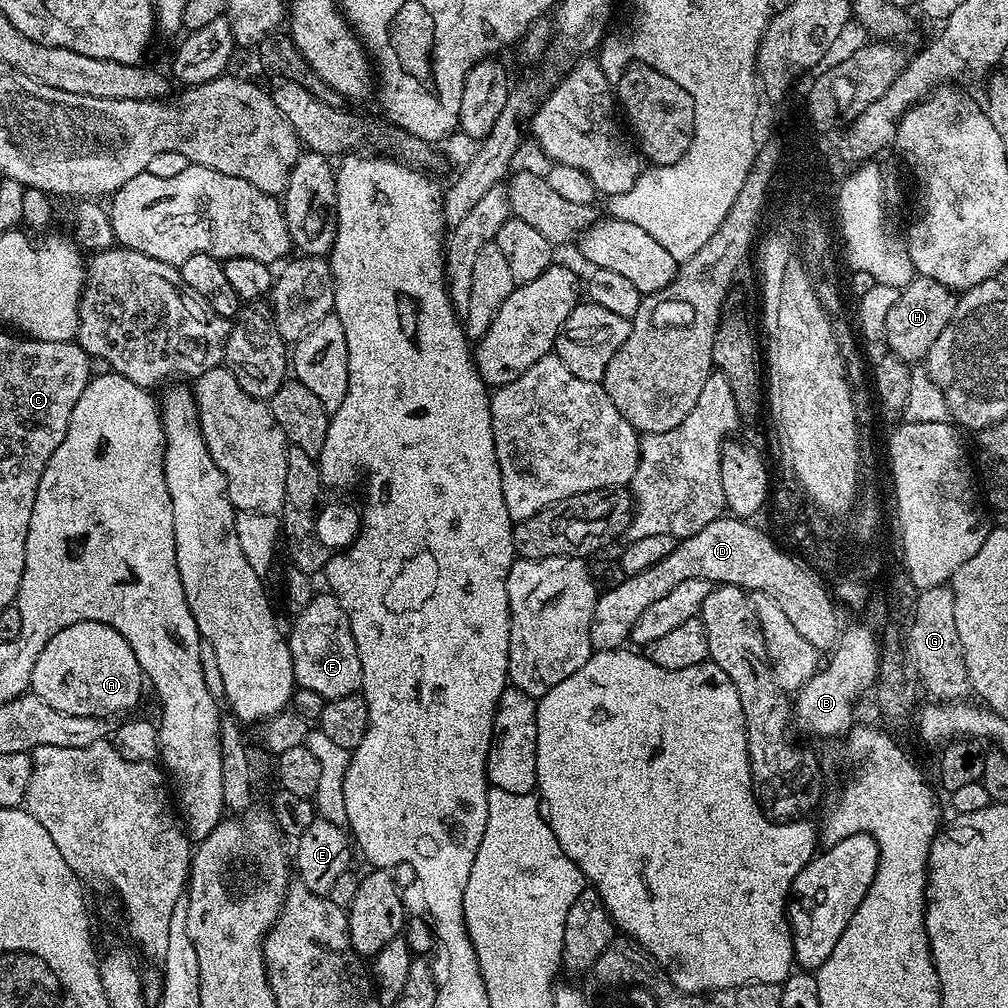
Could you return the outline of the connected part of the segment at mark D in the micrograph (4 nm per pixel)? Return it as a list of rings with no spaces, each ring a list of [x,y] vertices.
[[[731,514],[719,516],[714,522],[710,522],[710,526],[702,526],[702,530],[698,530],[698,534],[683,537],[677,543],[676,548],[670,550],[670,554],[666,554],[666,558],[662,558],[662,562],[654,562],[654,566],[650,566],[650,570],[642,570],[642,574],[624,576],[621,584],[614,585],[609,592],[601,591],[596,597],[594,618],[590,622],[590,642],[593,649],[597,652],[605,652],[611,648],[627,645],[634,630],[634,622],[638,622],[638,618],[642,618],[643,612],[652,603],[658,602],[658,598],[670,594],[670,590],[674,590],[674,586],[678,586],[690,578],[710,580],[713,585],[733,584],[749,593],[766,594],[770,598],[774,598],[774,602],[778,602],[778,606],[782,606],[782,610],[786,610],[786,618],[790,618],[790,623],[798,629],[798,634],[802,634],[802,638],[806,638],[806,642],[810,642],[810,646],[814,646],[818,650],[835,649],[842,631],[842,623],[840,624],[840,616],[836,613],[838,604],[829,585],[827,588],[820,581],[822,576],[817,569],[801,562],[791,551],[781,547],[765,529],[764,532],[760,528],[755,528],[747,519],[737,518]]]

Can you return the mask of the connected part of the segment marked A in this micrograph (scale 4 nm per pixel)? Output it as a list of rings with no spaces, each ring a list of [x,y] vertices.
[[[74,622],[74,626],[66,626],[66,630],[58,630],[50,642],[46,642],[42,654],[38,654],[38,662],[34,662],[32,671],[31,695],[42,698],[54,710],[62,710],[66,714],[79,716],[107,716],[116,718],[119,712],[128,712],[140,700],[140,691],[146,688],[144,671],[138,666],[138,658],[134,658],[134,650],[110,626],[102,622]]]

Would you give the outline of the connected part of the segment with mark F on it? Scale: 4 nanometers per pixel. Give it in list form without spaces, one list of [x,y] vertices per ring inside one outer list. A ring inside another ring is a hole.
[[[331,594],[313,595],[304,608],[295,613],[292,633],[287,633],[290,658],[294,662],[294,678],[297,685],[322,694],[325,702],[334,698],[355,696],[361,691],[362,662],[358,658],[358,646],[346,618],[346,610]]]

